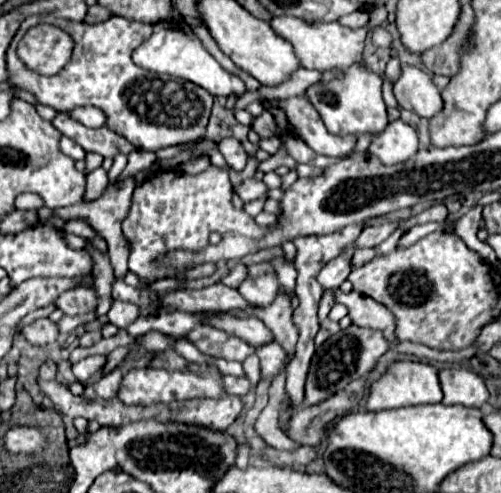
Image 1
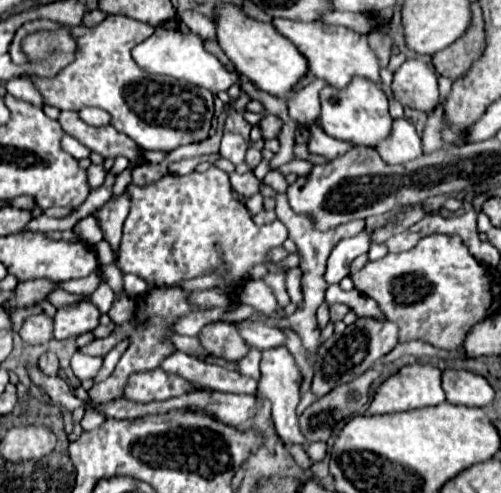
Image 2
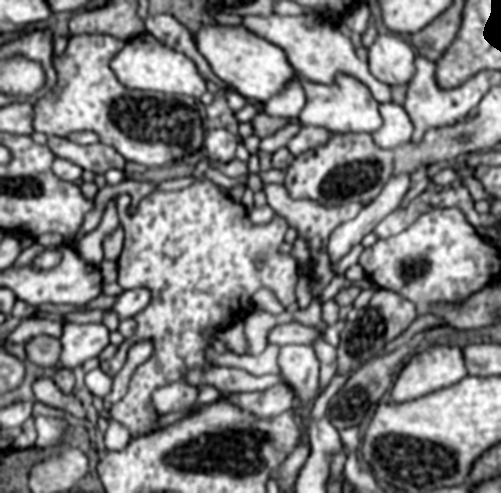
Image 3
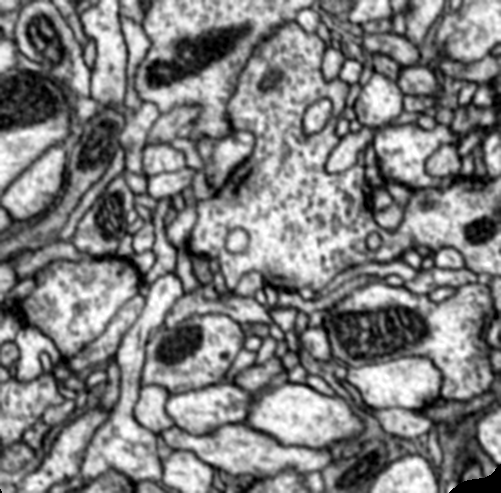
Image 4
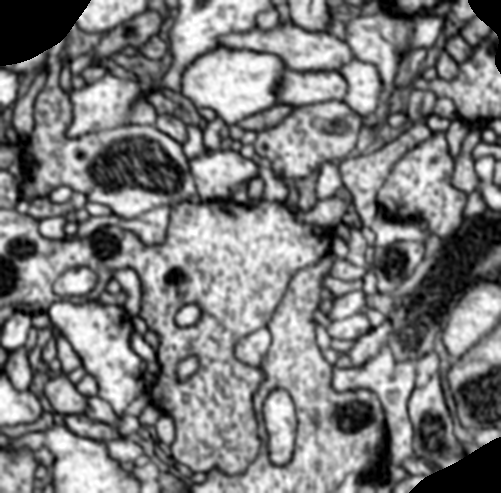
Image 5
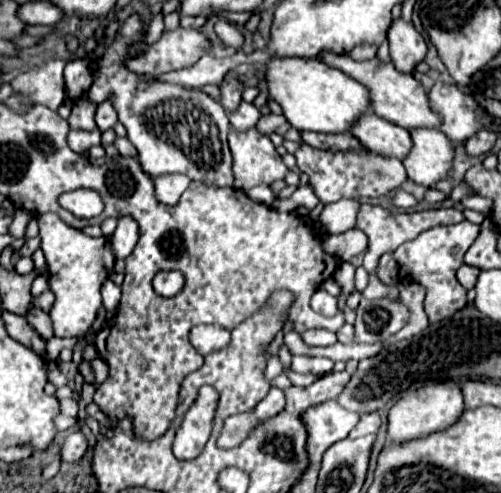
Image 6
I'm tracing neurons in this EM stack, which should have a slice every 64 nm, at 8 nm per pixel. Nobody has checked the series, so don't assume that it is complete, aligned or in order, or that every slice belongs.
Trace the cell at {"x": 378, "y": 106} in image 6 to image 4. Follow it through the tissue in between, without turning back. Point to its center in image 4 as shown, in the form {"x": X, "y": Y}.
{"x": 238, "y": 451}

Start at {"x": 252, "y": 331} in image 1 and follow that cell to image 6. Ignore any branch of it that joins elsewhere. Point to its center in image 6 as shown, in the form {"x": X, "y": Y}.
{"x": 314, "y": 337}

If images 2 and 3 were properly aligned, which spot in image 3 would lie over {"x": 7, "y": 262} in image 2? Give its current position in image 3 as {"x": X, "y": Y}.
{"x": 11, "y": 293}

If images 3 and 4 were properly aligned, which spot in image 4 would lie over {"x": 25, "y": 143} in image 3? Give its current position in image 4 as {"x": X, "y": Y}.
{"x": 498, "y": 268}

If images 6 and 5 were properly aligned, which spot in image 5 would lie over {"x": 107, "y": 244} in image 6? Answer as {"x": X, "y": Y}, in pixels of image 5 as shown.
{"x": 120, "y": 307}

